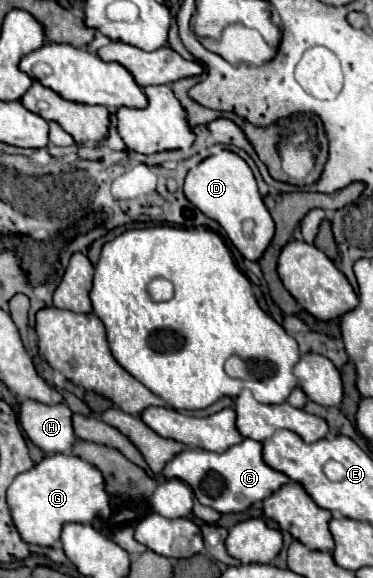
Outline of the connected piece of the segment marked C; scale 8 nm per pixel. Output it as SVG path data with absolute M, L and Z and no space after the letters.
M244 439L242 443L226 449L224 453L184 449L166 463L162 475L166 479L174 477L188 483L202 505L214 507L220 513L244 511L250 505L270 497L276 489L290 481L284 473L274 471L262 461L262 445L252 439Z

